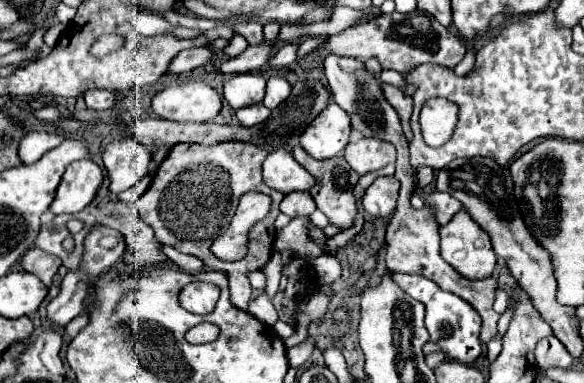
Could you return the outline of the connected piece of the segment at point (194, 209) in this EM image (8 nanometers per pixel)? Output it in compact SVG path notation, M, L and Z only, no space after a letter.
M221 141L215 145L179 143L159 165L151 187L137 199L139 215L153 227L155 237L163 245L179 249L181 253L195 255L203 259L207 269L223 271L229 277L231 303L241 311L247 311L249 307L253 289L249 285L247 273L255 269L243 269L243 263L223 263L221 259L215 259L209 247L215 237L221 235L231 223L243 191L257 189L261 193L267 193L273 199L267 221L275 223L283 193L269 189L261 179L261 165L267 155L269 153L263 147L245 141Z

